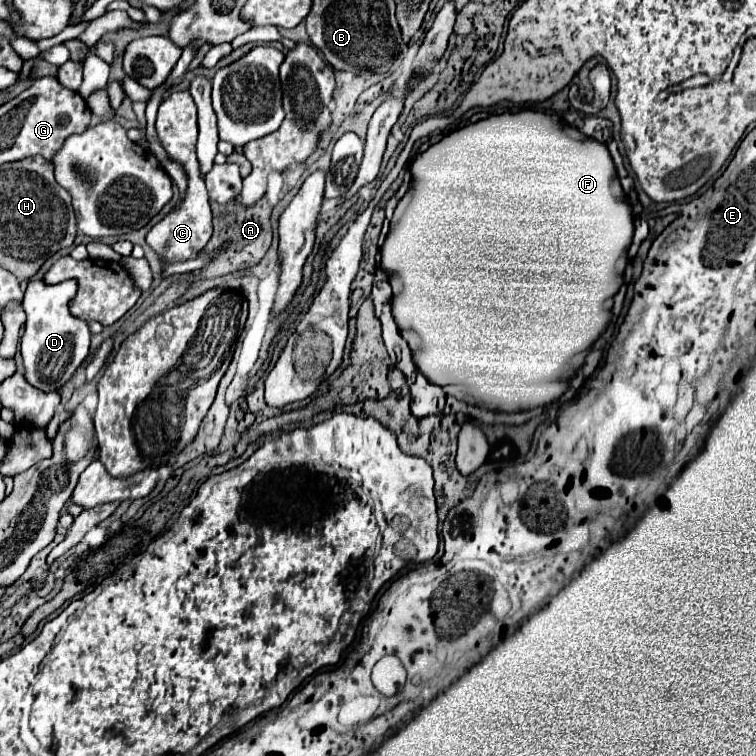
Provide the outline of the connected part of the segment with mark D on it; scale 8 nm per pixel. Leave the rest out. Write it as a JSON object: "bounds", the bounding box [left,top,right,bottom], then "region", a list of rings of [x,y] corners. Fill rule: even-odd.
{"bounds":[21,281,89,391],"region":[[[31,281],[25,291],[23,309],[27,313],[25,331],[21,337],[21,355],[25,365],[25,381],[39,391],[59,391],[85,361],[89,353],[89,327],[85,321],[69,313],[69,301],[77,293],[75,281],[63,281],[59,285],[45,285],[43,281]]]}

